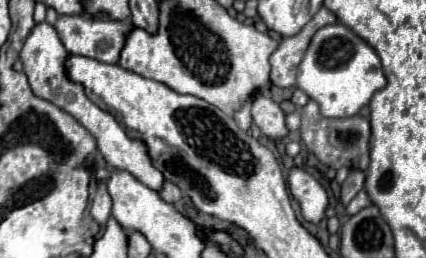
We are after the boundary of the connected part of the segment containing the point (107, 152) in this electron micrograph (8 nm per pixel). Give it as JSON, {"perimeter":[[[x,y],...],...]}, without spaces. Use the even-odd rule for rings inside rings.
{"perimeter":[[[40,22],[36,24],[22,50],[20,50],[20,60],[24,66],[24,74],[28,76],[28,84],[32,88],[32,92],[38,98],[44,98],[56,106],[60,106],[62,110],[66,110],[68,114],[72,114],[94,138],[96,138],[96,146],[100,156],[118,170],[126,170],[132,176],[136,176],[140,182],[144,182],[148,188],[160,192],[162,184],[164,184],[164,176],[160,174],[160,170],[156,170],[150,162],[150,154],[148,154],[148,146],[144,146],[144,142],[134,140],[126,134],[126,130],[116,122],[116,118],[104,110],[100,110],[86,94],[84,94],[84,86],[78,82],[72,82],[66,74],[66,60],[68,60],[68,52],[58,36],[58,32],[54,30],[54,26]]]}

